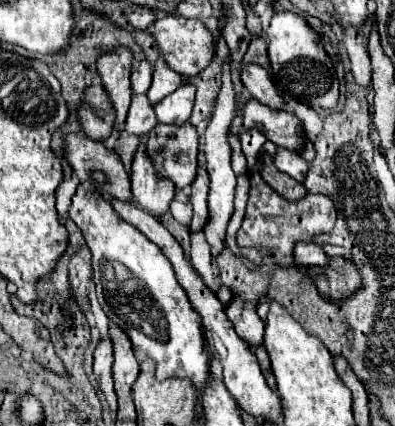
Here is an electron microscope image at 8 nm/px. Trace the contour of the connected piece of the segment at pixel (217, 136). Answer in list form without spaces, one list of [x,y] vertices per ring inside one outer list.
[[[226,58],[224,68],[222,68],[222,88],[220,88],[220,94],[218,94],[218,100],[216,100],[216,110],[214,110],[210,122],[204,130],[204,136],[202,136],[202,154],[206,158],[206,170],[208,170],[208,176],[210,176],[210,194],[208,194],[210,220],[204,226],[204,234],[206,234],[206,240],[210,244],[212,256],[216,256],[218,250],[224,248],[226,226],[228,226],[230,216],[234,212],[232,200],[234,200],[234,188],[236,188],[236,174],[230,168],[230,146],[228,146],[228,140],[226,140],[228,126],[234,118],[234,106],[236,106],[236,100],[234,100],[234,88],[232,88],[232,80],[230,80],[230,64],[228,64],[228,58]]]

